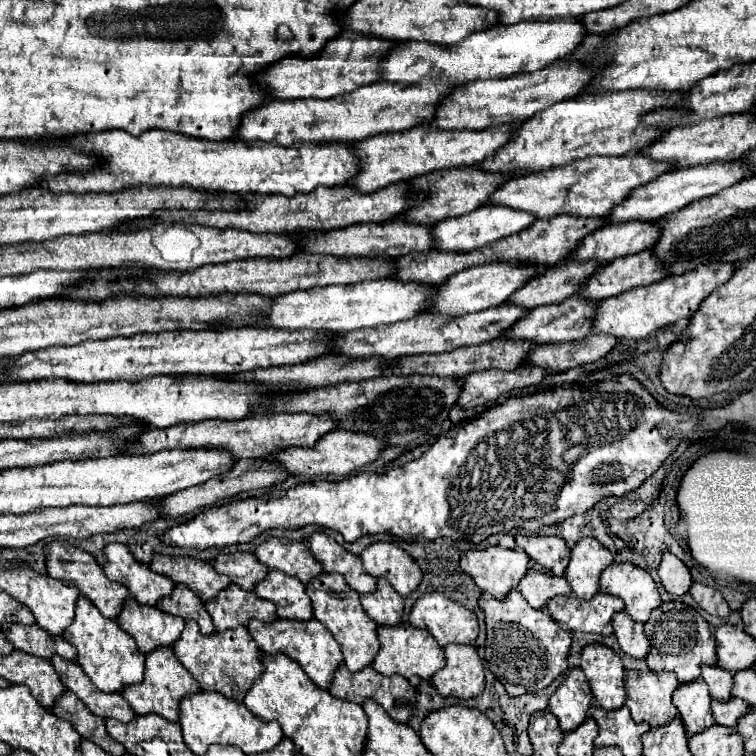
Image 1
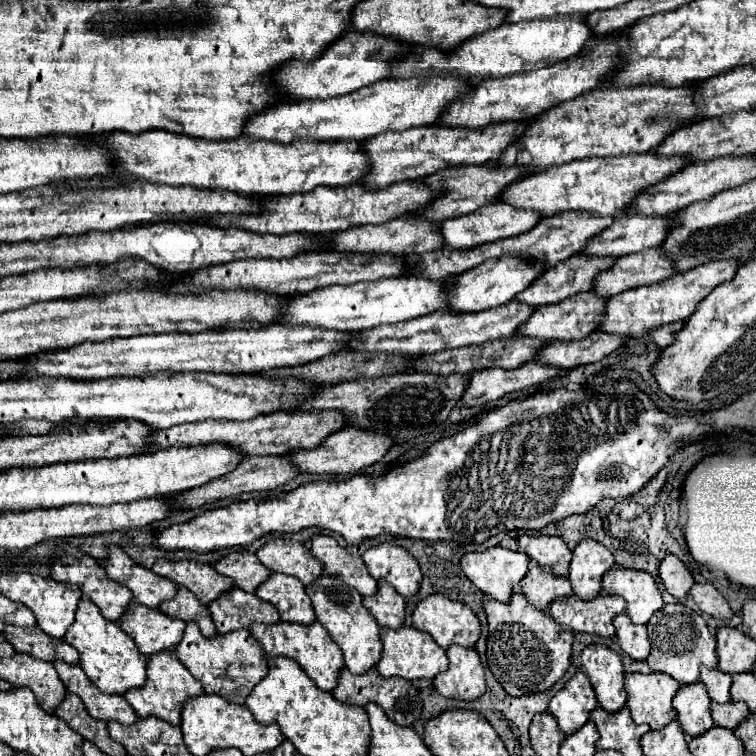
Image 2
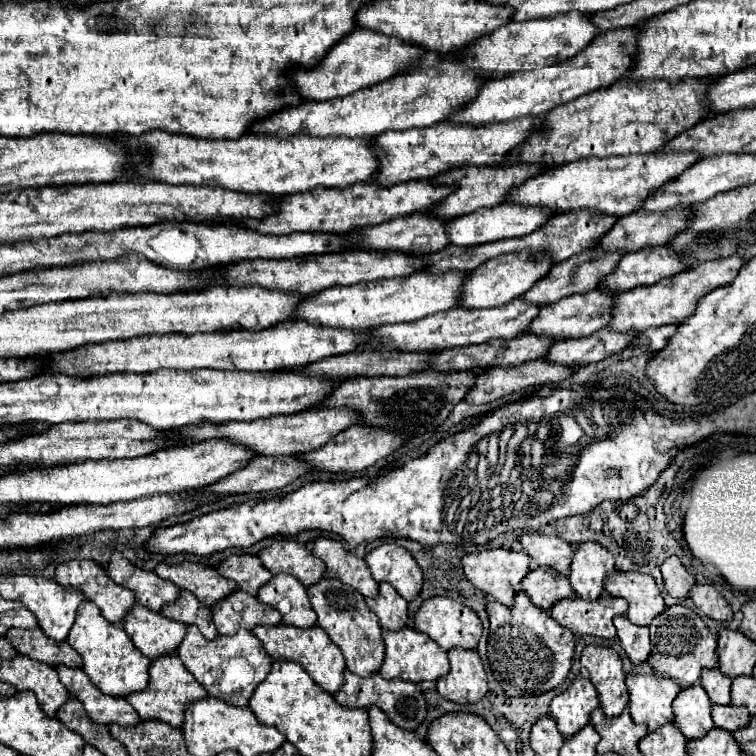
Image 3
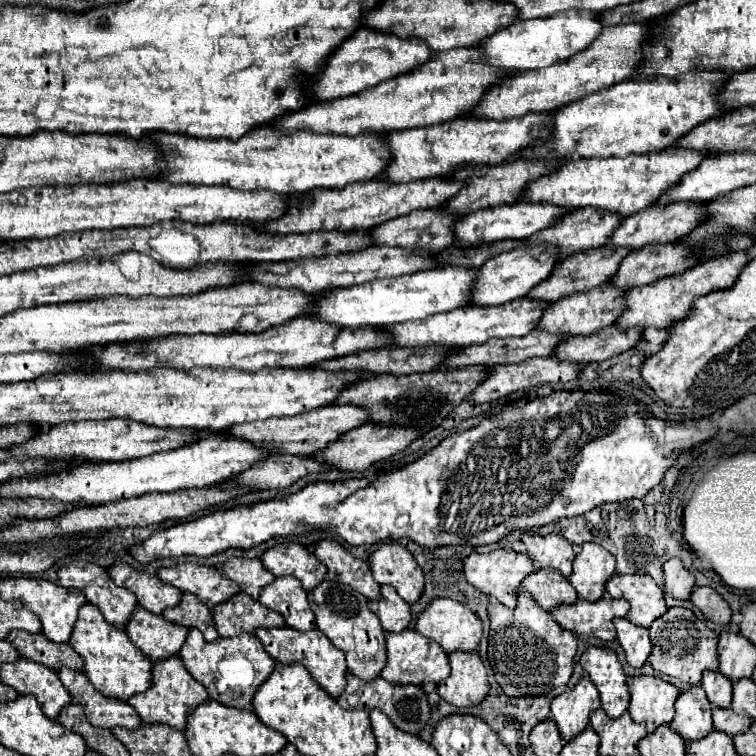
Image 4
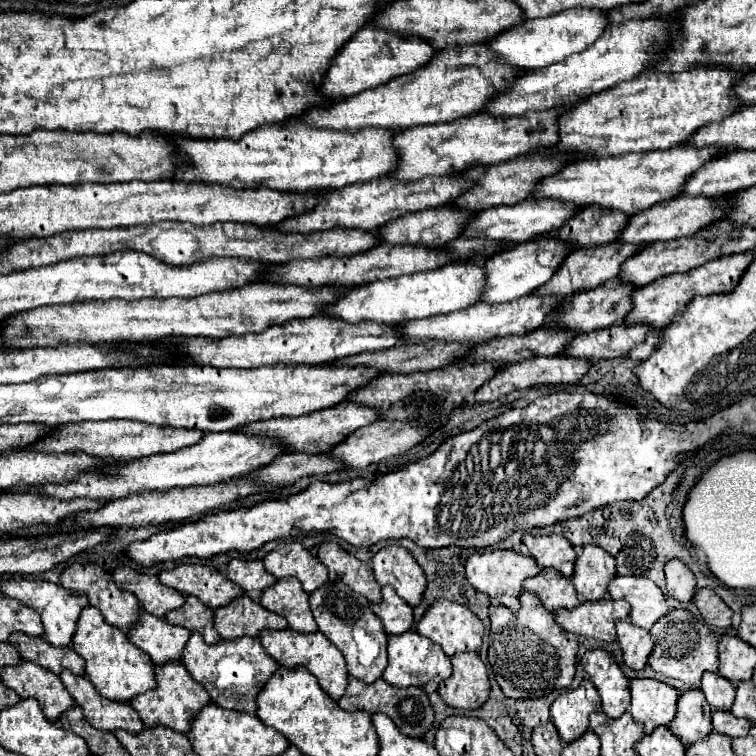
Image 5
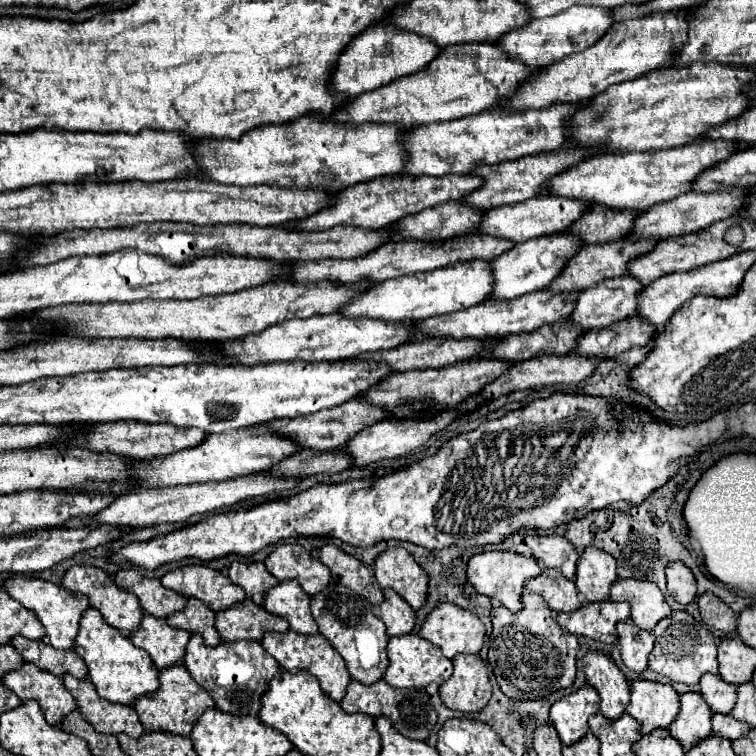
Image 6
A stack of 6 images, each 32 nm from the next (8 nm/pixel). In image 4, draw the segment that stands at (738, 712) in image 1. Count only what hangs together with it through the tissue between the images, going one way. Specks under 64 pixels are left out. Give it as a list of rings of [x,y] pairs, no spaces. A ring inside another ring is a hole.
[[[714,708],[712,712],[714,718],[714,728],[720,732],[726,732],[730,736],[738,734],[738,732],[746,732],[750,728],[748,716],[744,716],[744,712],[732,712],[730,708]]]

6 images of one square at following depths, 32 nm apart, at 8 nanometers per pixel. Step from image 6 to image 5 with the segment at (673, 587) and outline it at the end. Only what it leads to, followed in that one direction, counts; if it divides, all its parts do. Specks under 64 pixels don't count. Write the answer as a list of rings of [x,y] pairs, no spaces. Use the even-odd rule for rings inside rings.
[[[670,560],[664,566],[664,572],[666,572],[666,594],[680,602],[690,602],[696,590],[694,574],[680,560]]]

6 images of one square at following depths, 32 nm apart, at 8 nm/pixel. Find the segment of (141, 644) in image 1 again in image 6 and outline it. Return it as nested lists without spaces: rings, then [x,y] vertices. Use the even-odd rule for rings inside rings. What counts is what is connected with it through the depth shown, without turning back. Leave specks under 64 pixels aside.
[[[144,614],[140,628],[130,634],[130,640],[146,650],[158,668],[168,668],[182,662],[190,636],[188,630],[172,628],[166,620],[156,620],[154,616]]]

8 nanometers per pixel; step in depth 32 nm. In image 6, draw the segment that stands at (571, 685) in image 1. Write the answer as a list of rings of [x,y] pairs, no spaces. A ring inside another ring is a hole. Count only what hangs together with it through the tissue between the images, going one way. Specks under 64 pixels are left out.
[[[590,684],[562,696],[550,708],[550,724],[558,730],[560,740],[570,746],[588,732],[588,718],[600,710],[600,698]]]

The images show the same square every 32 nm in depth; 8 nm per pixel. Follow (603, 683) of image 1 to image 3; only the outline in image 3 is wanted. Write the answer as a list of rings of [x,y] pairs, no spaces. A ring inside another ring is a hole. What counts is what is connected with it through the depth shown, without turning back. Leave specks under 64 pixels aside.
[[[586,646],[580,662],[588,670],[590,682],[598,692],[600,708],[606,716],[616,716],[622,712],[628,704],[628,692],[620,656],[608,646]]]

